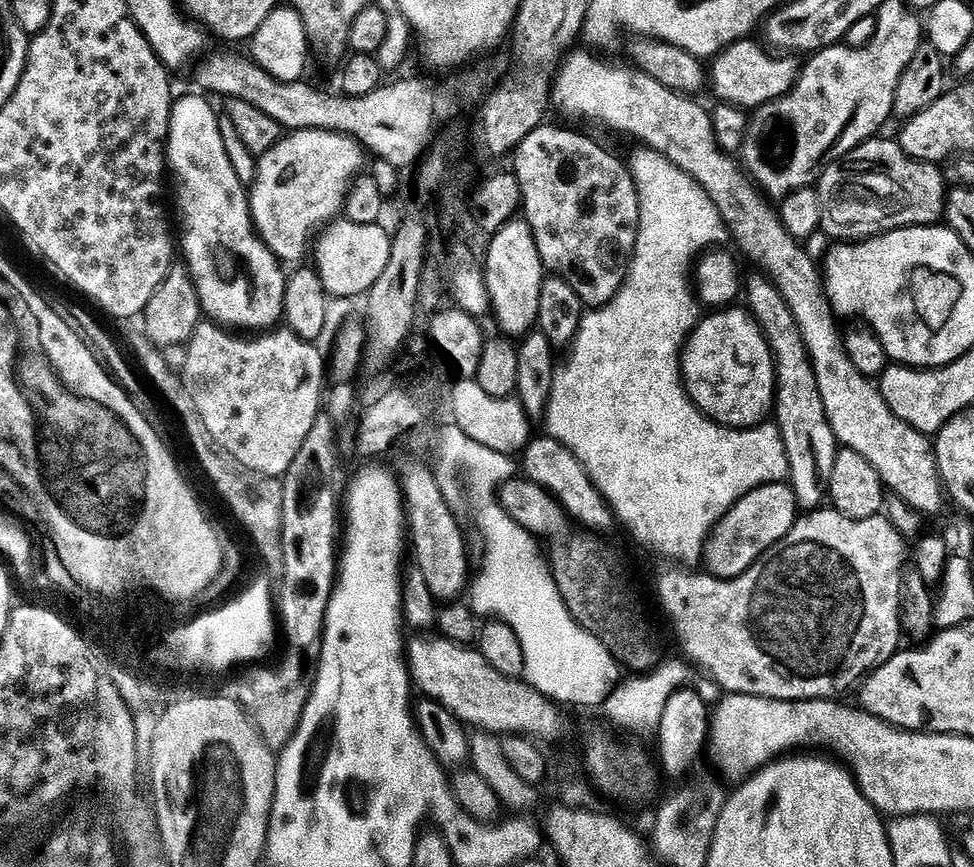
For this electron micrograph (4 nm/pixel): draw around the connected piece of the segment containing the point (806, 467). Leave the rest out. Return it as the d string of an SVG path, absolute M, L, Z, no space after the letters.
M761 274L749 280L747 277L746 300L747 296L747 311L760 324L776 361L774 420L787 450L790 487L803 511L817 511L827 501L829 480L833 476L840 445L827 418L806 343L783 294L767 275Z

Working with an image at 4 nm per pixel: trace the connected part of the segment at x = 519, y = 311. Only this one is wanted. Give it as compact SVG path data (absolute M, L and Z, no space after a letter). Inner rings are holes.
M517 218L501 232L491 237L492 245L486 252L484 281L488 286L490 312L496 315L496 324L508 338L524 338L537 327L538 308L542 302L542 286L546 269L538 254L532 227L524 218Z

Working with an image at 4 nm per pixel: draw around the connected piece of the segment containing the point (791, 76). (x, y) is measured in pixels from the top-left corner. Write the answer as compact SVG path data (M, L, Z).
M759 43L734 44L725 47L710 64L710 88L713 93L716 91L718 101L745 110L759 110L784 99L796 87L798 66L796 70L796 64L792 61L795 59L777 58Z

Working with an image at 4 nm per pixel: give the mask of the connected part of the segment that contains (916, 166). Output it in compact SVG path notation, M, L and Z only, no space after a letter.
M873 138L865 144L859 144L852 151L851 159L835 170L823 173L822 196L826 200L826 231L840 242L865 242L886 232L899 228L926 228L936 226L945 219L949 185L945 183L944 173L935 164L924 164L906 155L895 139L880 140Z

